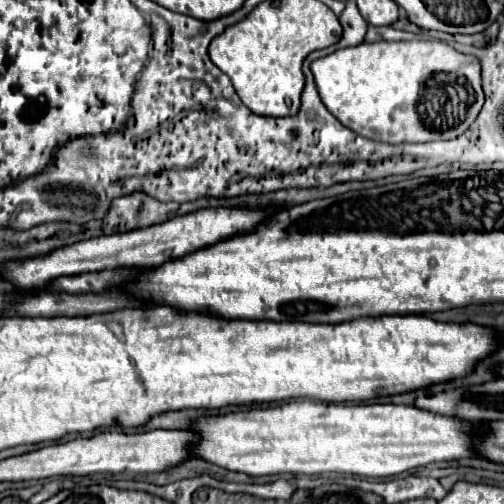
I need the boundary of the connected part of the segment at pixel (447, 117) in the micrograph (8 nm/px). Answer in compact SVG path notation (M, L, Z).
M441 41L361 43L313 61L311 71L325 107L355 133L381 143L427 143L455 139L469 129L485 103L479 59L459 53Z

